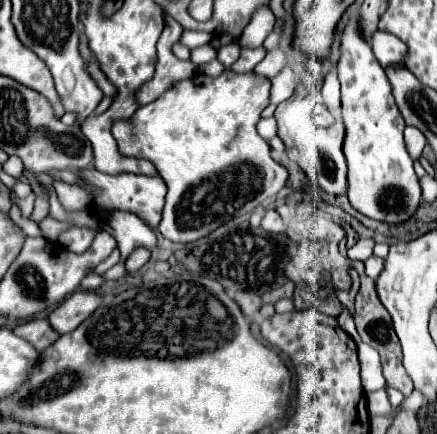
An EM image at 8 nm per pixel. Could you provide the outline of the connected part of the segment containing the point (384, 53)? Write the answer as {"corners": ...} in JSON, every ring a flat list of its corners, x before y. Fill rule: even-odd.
{"corners":[[375,31,371,35,371,45,373,45,375,57,383,67,389,67,393,63,403,63,407,53,407,47,399,39,395,39,395,35,385,31]]}

